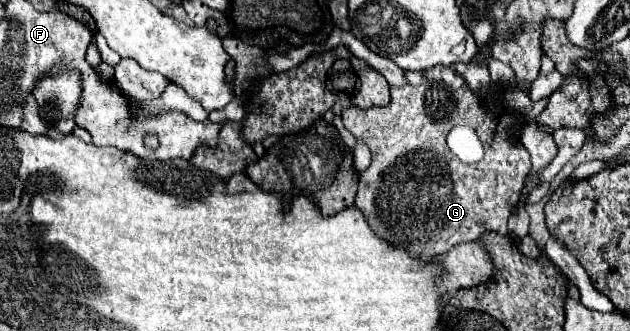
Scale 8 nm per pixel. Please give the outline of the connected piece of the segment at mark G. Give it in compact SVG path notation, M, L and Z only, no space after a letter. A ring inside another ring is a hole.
M435 66L425 70L423 76L425 80L419 86L391 86L389 106L349 106L343 110L341 118L345 128L355 138L363 140L373 156L371 166L361 172L355 206L365 214L371 228L381 238L409 248L409 252L419 258L433 258L449 252L457 244L473 242L485 232L497 232L501 236L507 234L507 218L519 204L525 176L529 172L529 154L519 142L525 120L507 104L505 92L489 98L489 102L481 102L481 98L469 90L467 82L453 68ZM453 126L469 126L477 132L485 152L477 164L461 164L459 158L447 150L445 136Z

